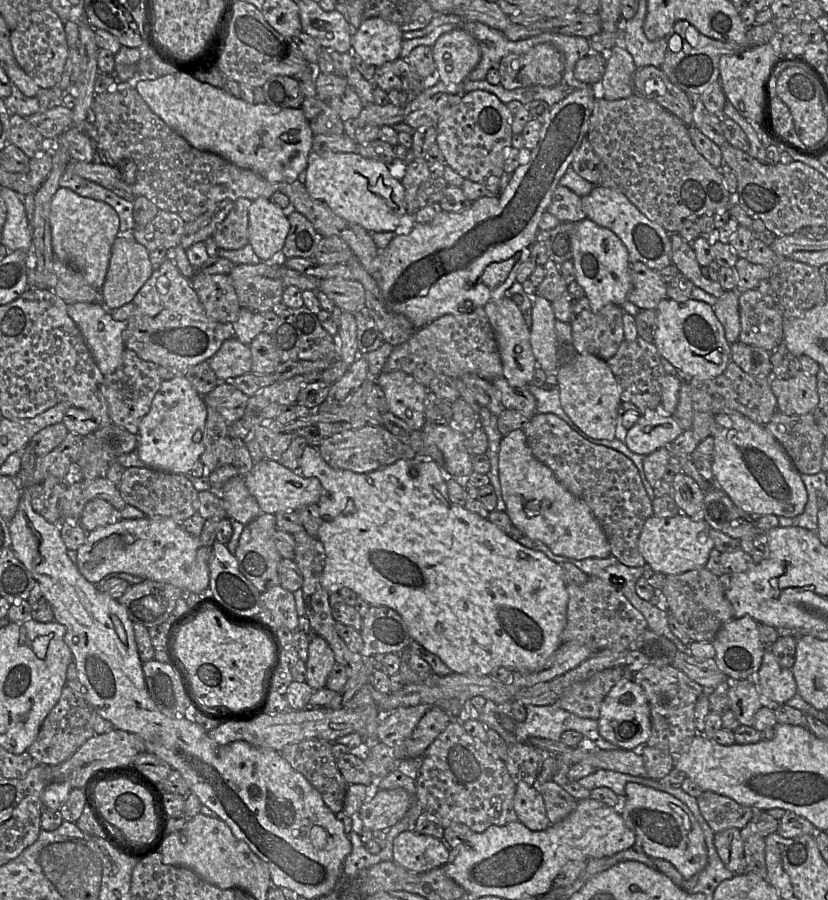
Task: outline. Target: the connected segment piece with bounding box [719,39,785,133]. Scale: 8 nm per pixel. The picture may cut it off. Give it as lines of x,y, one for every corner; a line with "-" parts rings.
778,39
747,51
733,55
723,55
719,60
719,80
728,101
736,110
758,130
765,130
768,126
767,103
763,84
775,62
785,53
778,49

